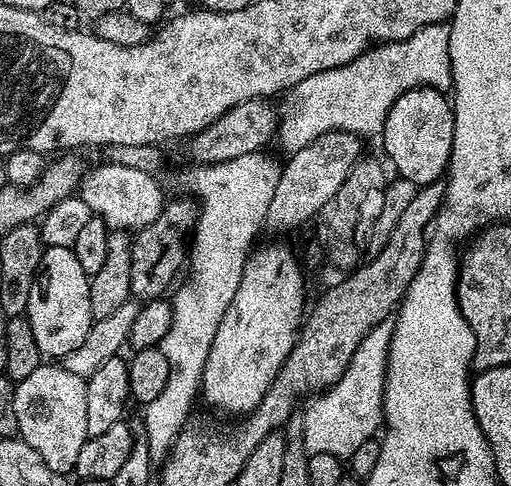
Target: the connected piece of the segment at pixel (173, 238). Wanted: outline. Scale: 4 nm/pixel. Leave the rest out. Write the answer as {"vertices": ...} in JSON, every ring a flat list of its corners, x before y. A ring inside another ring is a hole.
{"vertices":[[171,198,156,221,133,236,130,245,132,249,132,289,130,294,135,300,149,301,165,296,167,294,165,291,169,292,175,286,174,278,177,277,178,270,187,262,188,233,193,232,199,208,193,198,183,198,174,200]]}

